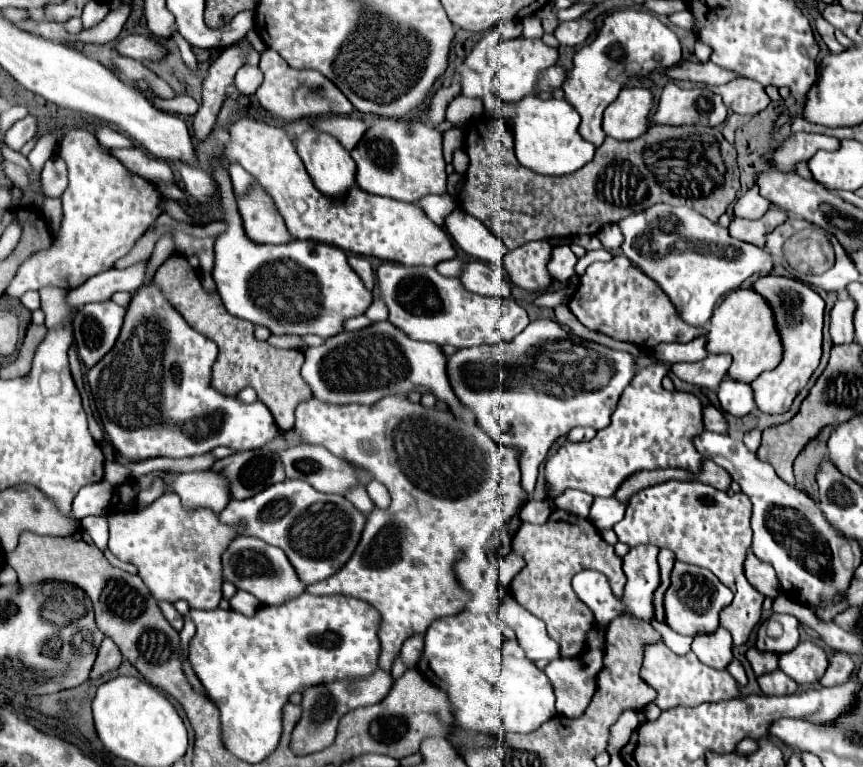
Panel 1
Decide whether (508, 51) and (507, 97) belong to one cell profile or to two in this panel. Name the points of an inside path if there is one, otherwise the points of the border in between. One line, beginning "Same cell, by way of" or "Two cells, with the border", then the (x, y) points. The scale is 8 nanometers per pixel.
Same cell, by way of (517, 90)

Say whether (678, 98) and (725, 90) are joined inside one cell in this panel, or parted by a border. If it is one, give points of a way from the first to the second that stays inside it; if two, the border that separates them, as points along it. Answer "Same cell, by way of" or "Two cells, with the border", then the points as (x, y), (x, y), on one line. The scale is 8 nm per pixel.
Two cells, with the border (671, 82), (675, 83), (680, 89), (692, 90), (693, 88), (700, 88), (711, 90), (711, 92), (721, 95), (723, 102), (730, 112)

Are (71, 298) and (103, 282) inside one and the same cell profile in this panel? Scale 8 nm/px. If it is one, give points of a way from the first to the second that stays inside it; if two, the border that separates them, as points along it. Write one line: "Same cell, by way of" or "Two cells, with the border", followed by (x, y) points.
Same cell, by way of (87, 290)

